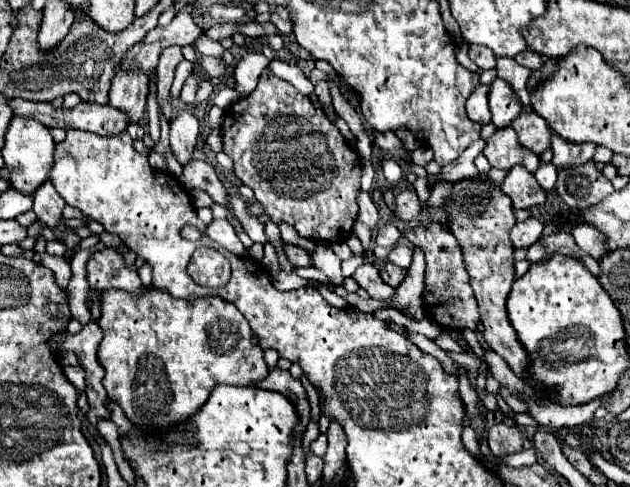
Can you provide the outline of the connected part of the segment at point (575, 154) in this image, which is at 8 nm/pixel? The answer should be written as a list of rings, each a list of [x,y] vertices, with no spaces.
[[[552,134],[552,150],[554,150],[554,158],[552,164],[562,170],[574,164],[586,164],[592,160],[596,146],[592,142],[586,144],[570,144],[566,140],[562,140],[558,134]]]

